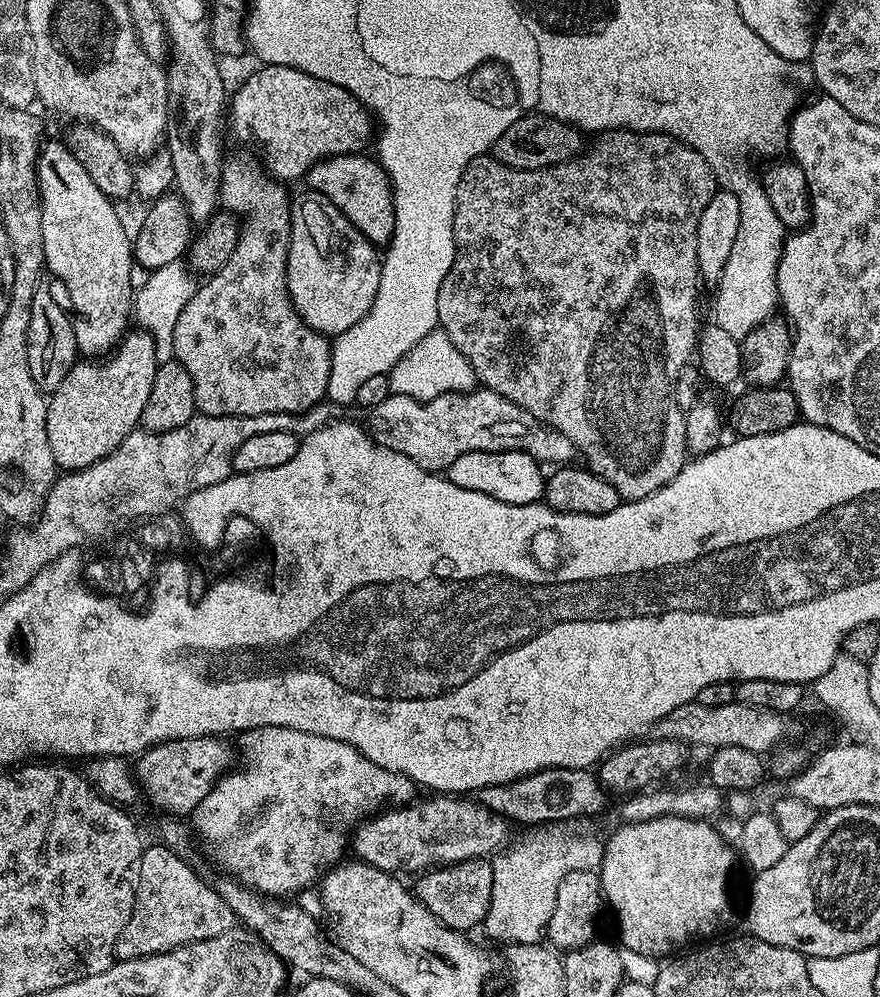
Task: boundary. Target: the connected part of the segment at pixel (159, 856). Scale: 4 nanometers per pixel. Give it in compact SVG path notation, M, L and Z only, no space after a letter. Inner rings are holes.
M162 842L143 849L134 868L134 906L130 922L122 930L119 959L133 960L169 952L184 944L213 940L233 927L234 917L211 883L207 884L186 861ZM130 947L130 950L123 948Z

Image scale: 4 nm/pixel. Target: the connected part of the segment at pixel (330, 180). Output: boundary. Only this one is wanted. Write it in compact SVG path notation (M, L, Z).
M349 154L319 160L308 171L307 187L313 192L320 192L346 219L362 233L371 244L387 246L394 234L394 202L392 201L392 183L384 168L371 155Z

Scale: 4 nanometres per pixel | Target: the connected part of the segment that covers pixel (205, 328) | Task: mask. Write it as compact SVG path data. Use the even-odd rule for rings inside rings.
M230 155L223 161L223 168L221 170L221 180L220 180L220 201L219 203L223 205L227 211L231 212L233 216L239 218L242 223L240 224L240 237L238 242L234 246L234 254L230 254L230 258L226 258L226 266L222 266L218 271L211 273L207 277L208 280L205 284L201 283L197 287L196 292L193 294L193 297L186 303L185 309L178 315L177 324L174 326L173 330L173 348L172 355L179 364L186 366L186 370L190 374L190 378L194 382L194 398L196 399L197 409L203 415L206 416L257 416L258 414L290 414L291 416L297 415L299 413L310 410L316 404L321 403L327 397L328 394L328 383L330 382L330 366L332 365L332 349L330 347L329 337L320 335L319 332L315 332L310 326L304 324L304 319L301 318L299 313L296 312L295 305L292 304L292 298L288 293L288 247L290 246L290 230L292 229L292 200L290 195L281 181L268 175L267 171L262 167L261 161L259 159L253 158L249 160L246 156L232 156Z

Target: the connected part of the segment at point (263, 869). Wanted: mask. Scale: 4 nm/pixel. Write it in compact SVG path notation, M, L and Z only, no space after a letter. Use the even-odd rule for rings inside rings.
M266 726L265 728L246 728L243 732L239 733L238 740L240 740L240 748L238 744L238 760L244 763L244 769L241 772L237 770L229 771L227 774L220 777L212 789L198 802L197 806L190 813L192 819L191 831L196 831L198 839L204 843L204 852L223 870L229 877L239 880L241 884L253 891L260 893L265 897L271 898L292 898L295 892L300 892L303 888L308 888L317 883L321 879L322 873L329 866L335 865L341 859L340 856L346 852L346 840L339 836L334 829L328 828L328 824L324 819L333 812L340 820L355 821L356 815L359 812L363 814L371 813L373 810L379 809L380 804L385 800L385 805L388 806L407 806L417 799L416 792L418 793L418 785L409 778L403 776L401 772L391 772L382 766L378 766L374 762L370 762L370 758L366 758L354 746L350 746L341 740L334 738L322 738L318 734L310 734L302 730L294 730L293 728L279 728L278 726Z

